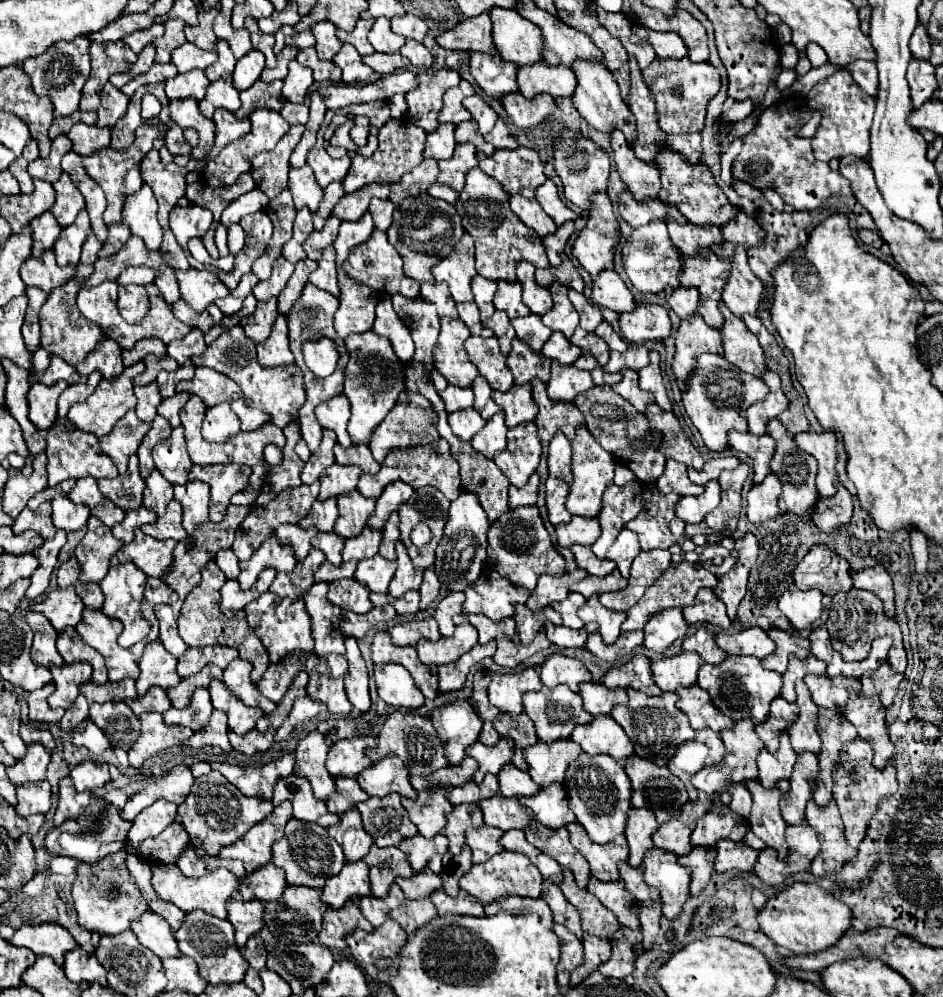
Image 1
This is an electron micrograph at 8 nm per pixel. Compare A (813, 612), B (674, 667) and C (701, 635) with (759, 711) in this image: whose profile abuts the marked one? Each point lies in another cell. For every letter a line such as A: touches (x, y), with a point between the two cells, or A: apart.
A: apart
B: touches (697, 672)
C: touches (716, 664)

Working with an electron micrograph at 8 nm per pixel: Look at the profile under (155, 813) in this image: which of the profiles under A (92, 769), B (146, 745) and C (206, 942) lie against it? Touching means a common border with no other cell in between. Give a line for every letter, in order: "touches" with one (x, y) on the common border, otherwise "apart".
A: apart
B: apart
C: apart

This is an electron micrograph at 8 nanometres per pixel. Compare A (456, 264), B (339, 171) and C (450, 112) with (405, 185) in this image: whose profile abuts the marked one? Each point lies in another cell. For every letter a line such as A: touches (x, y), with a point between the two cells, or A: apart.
A: apart
B: apart
C: apart

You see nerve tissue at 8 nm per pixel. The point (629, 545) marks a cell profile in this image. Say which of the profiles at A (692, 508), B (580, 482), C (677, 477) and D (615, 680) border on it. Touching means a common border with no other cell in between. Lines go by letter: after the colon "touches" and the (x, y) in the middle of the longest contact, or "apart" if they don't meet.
A: apart
B: apart
C: apart
D: apart

